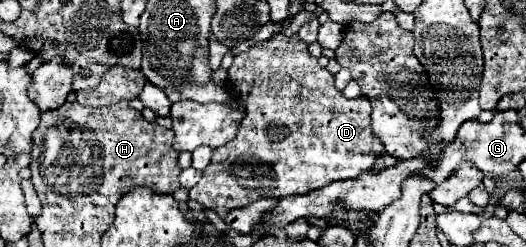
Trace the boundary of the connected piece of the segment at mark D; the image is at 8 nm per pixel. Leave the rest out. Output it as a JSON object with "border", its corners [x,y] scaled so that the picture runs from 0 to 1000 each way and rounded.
{"border":[[[523,138],[515,162],[447,219],[443,267],[435,275],[435,340],[447,356],[447,389],[466,413],[470,462],[458,494],[458,526],[439,575],[405,607],[401,664],[386,688],[386,721],[359,769],[363,810],[382,818],[424,891],[439,850],[462,842],[492,802],[587,785],[637,729],[679,721],[686,696],[705,688],[717,623],[728,615],[721,559],[705,543],[702,405],[690,389],[675,405],[652,397],[652,381],[633,356],[633,308],[603,259],[603,235],[587,219],[584,178],[572,170],[568,146],[546,154]]]}

